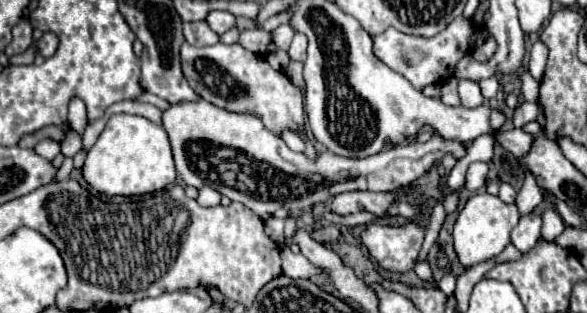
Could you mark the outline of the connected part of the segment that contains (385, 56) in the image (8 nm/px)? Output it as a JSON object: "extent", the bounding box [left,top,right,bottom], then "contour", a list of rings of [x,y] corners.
{"extent":[373,17,477,89],"contour":[[[457,17],[441,33],[429,39],[413,37],[389,27],[381,35],[373,37],[373,53],[393,71],[401,73],[415,89],[423,89],[429,83],[443,83],[453,75],[457,61],[465,53],[469,53],[469,37],[475,33],[475,29],[477,25],[471,19],[463,19],[463,17]]]}

